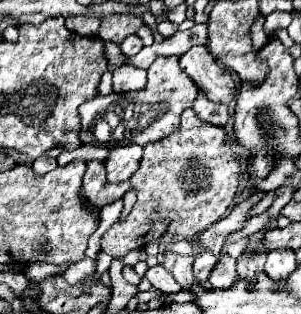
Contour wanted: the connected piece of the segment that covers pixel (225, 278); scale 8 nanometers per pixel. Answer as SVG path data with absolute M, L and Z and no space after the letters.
M223 255L221 261L217 261L217 265L213 267L213 271L209 273L209 283L213 287L225 289L227 285L231 285L231 281L235 281L237 271L235 271L235 259L229 255Z

